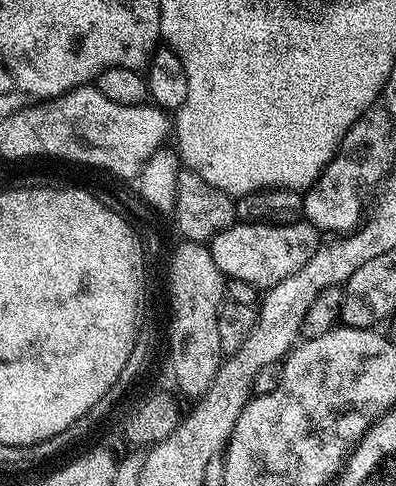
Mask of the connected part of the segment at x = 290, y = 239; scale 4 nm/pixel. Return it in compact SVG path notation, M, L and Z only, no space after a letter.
M236 221L232 227L219 231L210 239L209 246L213 261L217 261L217 269L228 280L237 279L255 288L266 289L297 273L297 269L317 253L321 246L321 232L306 221L289 225Z

